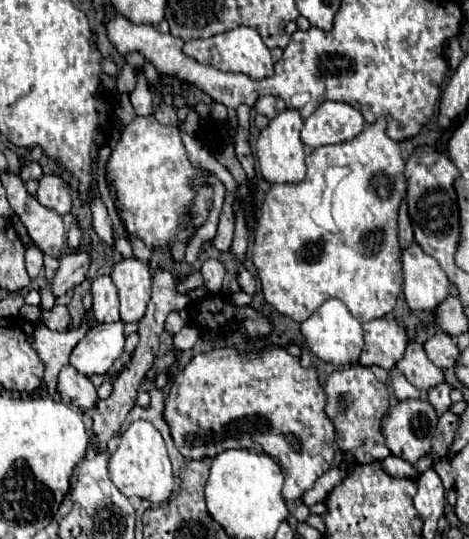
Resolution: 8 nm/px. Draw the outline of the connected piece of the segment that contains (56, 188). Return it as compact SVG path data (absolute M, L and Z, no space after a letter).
M47 173L39 181L37 199L41 205L55 209L59 215L71 211L71 187L55 173Z

